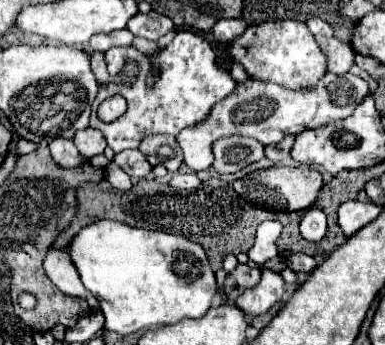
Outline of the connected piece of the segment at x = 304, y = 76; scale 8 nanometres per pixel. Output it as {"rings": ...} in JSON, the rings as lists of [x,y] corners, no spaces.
{"rings":[[[266,20],[248,26],[246,32],[228,44],[228,56],[240,64],[252,80],[274,82],[290,90],[316,88],[318,80],[328,72],[324,52],[316,44],[306,22],[300,20]]]}

